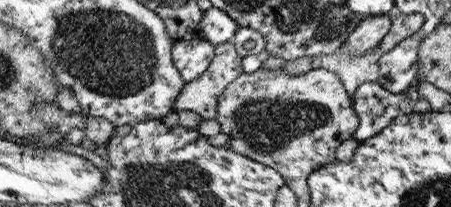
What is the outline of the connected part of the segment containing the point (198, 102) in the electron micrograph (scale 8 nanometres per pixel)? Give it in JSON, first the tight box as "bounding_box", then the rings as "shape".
{"bounding_box":[176,41,244,119],"shape":[[[232,41],[214,46],[214,59],[209,69],[193,82],[185,83],[177,99],[176,111],[197,113],[202,119],[215,119],[218,98],[226,86],[244,73],[242,57]]]}

